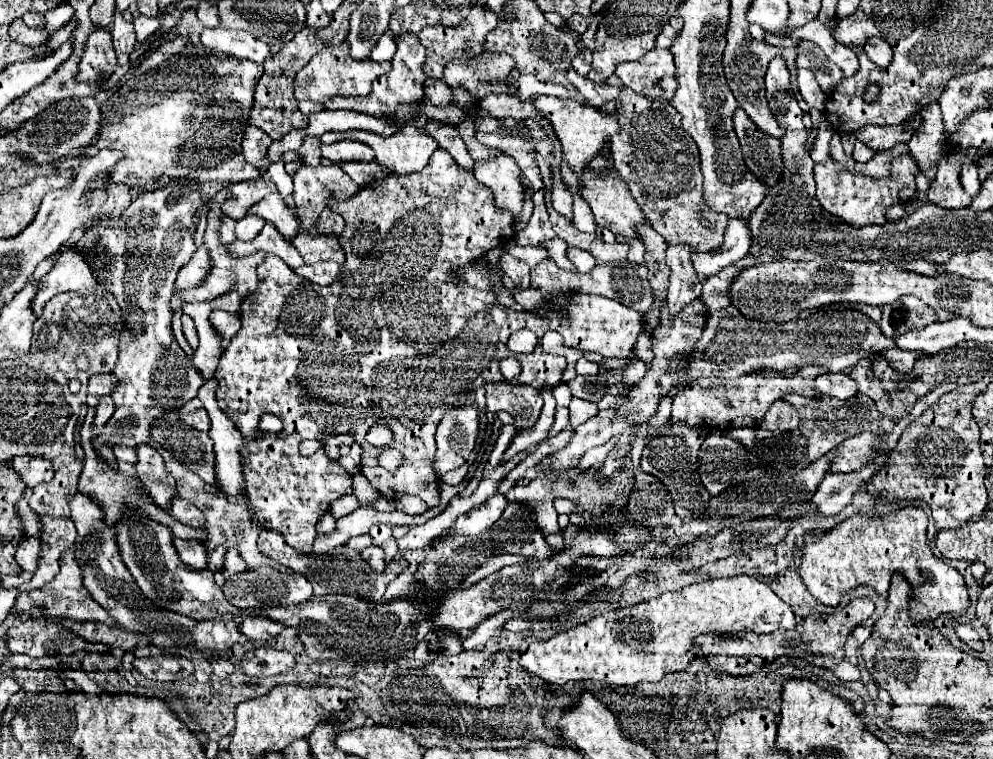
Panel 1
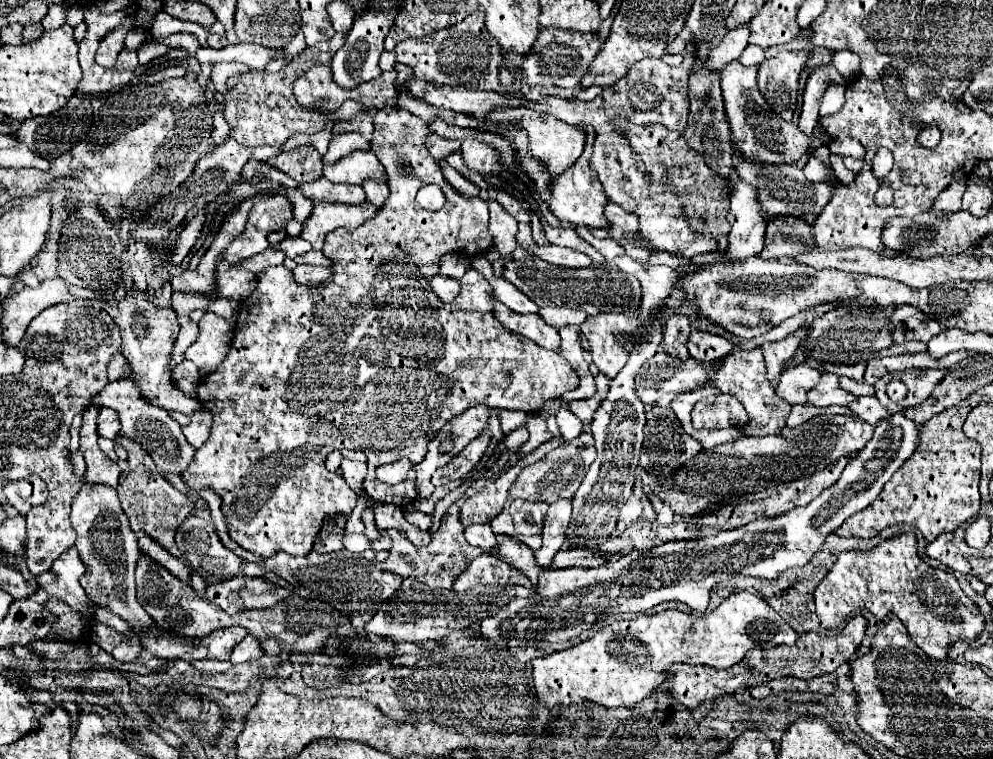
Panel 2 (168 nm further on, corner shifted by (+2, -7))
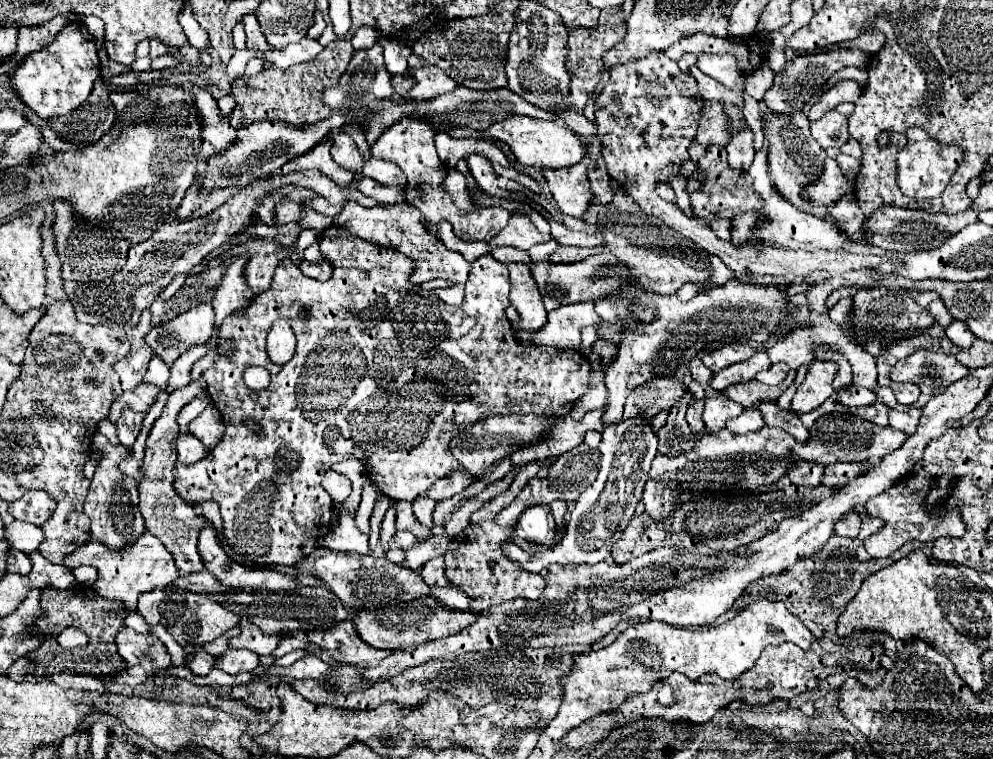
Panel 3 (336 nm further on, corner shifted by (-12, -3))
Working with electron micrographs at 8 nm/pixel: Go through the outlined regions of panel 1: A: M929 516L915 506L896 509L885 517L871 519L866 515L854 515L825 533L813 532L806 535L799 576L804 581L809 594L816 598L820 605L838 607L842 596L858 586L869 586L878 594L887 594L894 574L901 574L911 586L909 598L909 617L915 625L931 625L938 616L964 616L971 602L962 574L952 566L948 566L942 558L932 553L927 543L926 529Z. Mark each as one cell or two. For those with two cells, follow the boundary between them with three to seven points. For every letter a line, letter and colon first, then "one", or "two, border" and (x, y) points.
A: one

